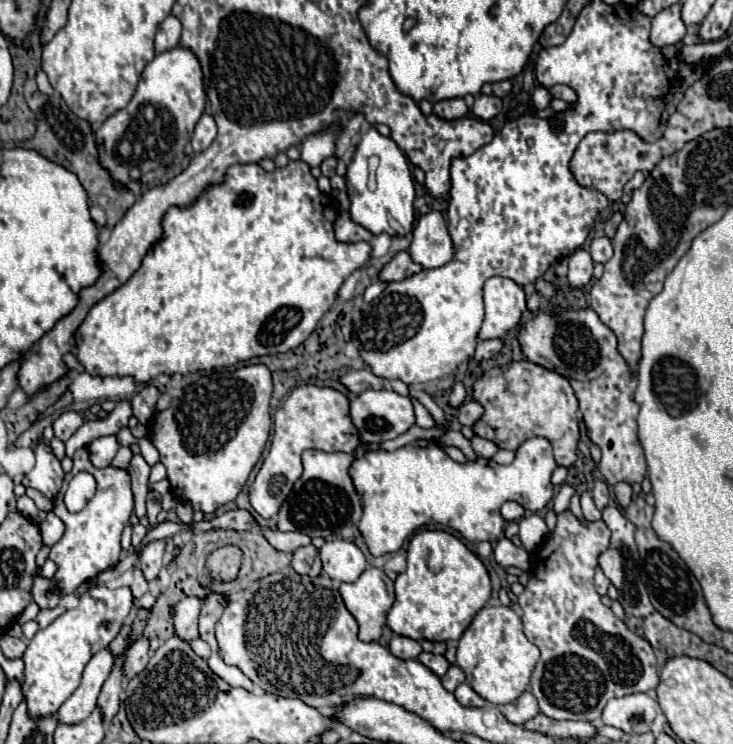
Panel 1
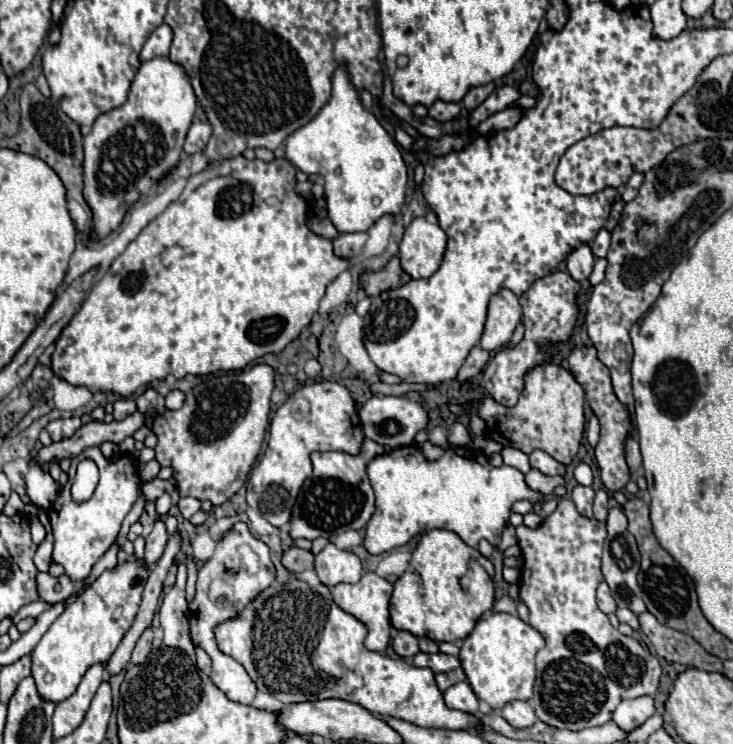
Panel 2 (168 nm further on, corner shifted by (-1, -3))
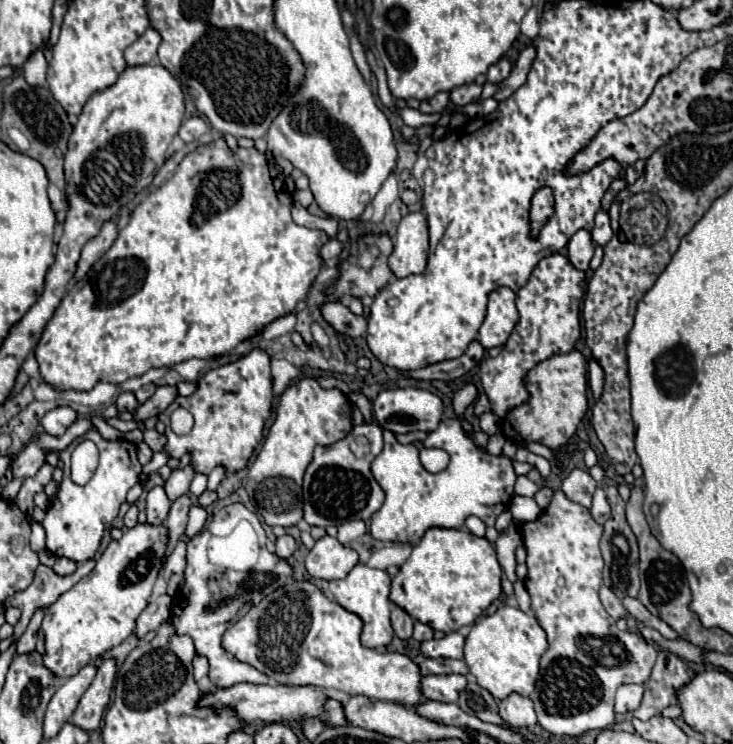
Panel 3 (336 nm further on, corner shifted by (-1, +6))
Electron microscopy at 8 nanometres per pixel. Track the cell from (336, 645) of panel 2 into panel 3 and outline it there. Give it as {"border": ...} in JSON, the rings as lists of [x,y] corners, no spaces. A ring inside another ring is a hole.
{"border":[[[289,581],[285,587],[267,595],[259,605],[229,627],[223,635],[223,647],[239,661],[253,665],[279,683],[309,685],[319,689],[339,689],[347,695],[365,695],[369,699],[393,701],[407,707],[417,705],[423,695],[419,691],[419,667],[401,653],[377,653],[359,641],[363,621],[329,601],[315,585],[307,581]],[[305,599],[313,599],[313,615]],[[315,639],[321,639],[321,655],[335,655],[331,665],[319,661],[311,653]]]}

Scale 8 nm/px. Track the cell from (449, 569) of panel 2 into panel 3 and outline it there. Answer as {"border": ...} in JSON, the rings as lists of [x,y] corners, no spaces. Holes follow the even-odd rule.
{"border":[[[429,529],[423,539],[413,547],[409,559],[393,577],[391,601],[403,607],[413,619],[429,625],[435,631],[451,633],[463,625],[471,625],[497,597],[501,595],[501,565],[495,547],[485,537],[475,537],[459,529]]]}

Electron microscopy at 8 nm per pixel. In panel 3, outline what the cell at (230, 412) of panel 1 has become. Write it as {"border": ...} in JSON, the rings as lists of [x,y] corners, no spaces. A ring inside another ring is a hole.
{"border":[[[255,347],[251,353],[239,357],[237,361],[211,369],[199,379],[197,385],[197,393],[191,397],[177,397],[171,407],[167,407],[167,411],[159,413],[159,419],[167,425],[165,451],[171,457],[191,453],[191,463],[195,465],[197,473],[209,475],[217,465],[223,465],[231,471],[241,471],[263,439],[265,421],[269,419],[273,407],[269,355],[263,349]],[[177,407],[191,409],[191,415],[195,419],[195,425],[187,435],[175,435],[169,427],[169,415]]]}

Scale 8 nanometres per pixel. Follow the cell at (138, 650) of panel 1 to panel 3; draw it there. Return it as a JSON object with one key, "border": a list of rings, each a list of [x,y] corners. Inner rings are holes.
{"border":[[[159,595],[139,615],[137,629],[135,629],[137,637],[141,639],[149,631],[157,631],[169,617],[171,617],[171,597],[169,595]]]}

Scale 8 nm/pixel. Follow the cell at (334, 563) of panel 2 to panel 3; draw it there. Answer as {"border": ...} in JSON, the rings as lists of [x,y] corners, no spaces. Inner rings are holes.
{"border":[[[325,535],[305,557],[305,569],[315,579],[345,579],[357,561],[359,555],[351,547],[345,547],[335,537]]]}

